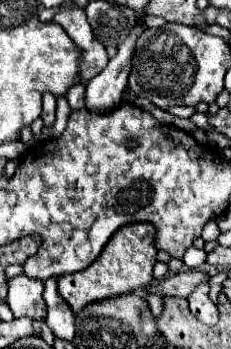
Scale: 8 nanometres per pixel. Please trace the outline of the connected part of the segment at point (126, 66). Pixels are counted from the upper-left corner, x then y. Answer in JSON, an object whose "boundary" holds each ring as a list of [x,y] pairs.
{"boundary":[[[139,22],[135,30],[117,46],[117,54],[109,60],[107,68],[99,72],[89,84],[85,92],[85,108],[93,112],[107,112],[113,106],[121,104],[121,94],[127,88],[127,78],[131,72],[131,60],[135,54],[135,42],[139,34],[143,34],[145,24]]]}

